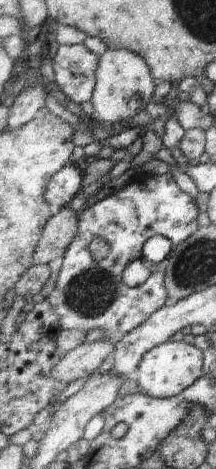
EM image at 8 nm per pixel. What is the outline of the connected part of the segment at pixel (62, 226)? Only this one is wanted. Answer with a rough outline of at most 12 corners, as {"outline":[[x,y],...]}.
{"outline":[[55,210],[34,252],[34,264],[63,257],[79,234],[78,213]]}

